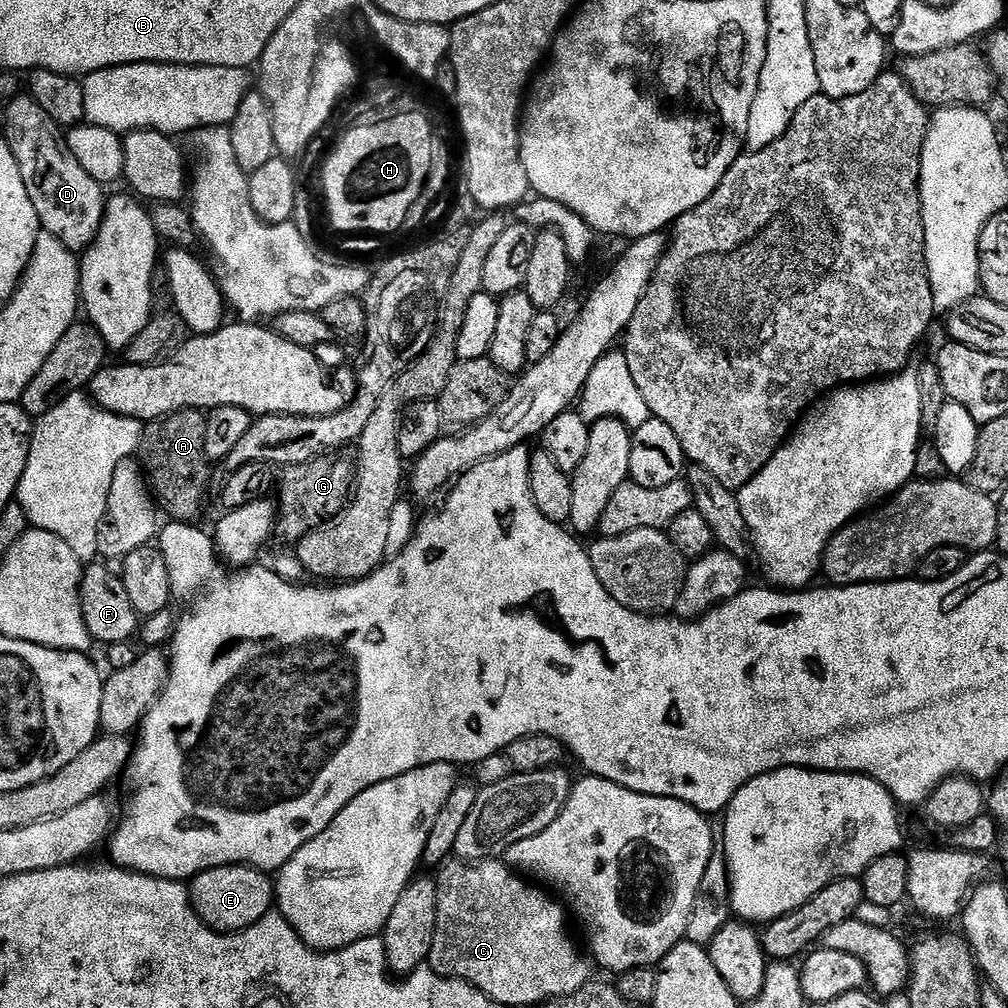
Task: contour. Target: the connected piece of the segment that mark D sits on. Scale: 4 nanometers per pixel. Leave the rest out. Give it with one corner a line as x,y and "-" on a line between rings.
17,94
11,97
3,108
2,132
8,137
8,143
12,145
12,153
18,162
18,170
22,170
22,182
26,182
26,194
30,202
34,202
34,210
38,210
41,229
54,234
54,238
58,238
58,242
62,242
66,250
83,254
96,241
96,235
104,217
105,185
99,184
94,178
90,178
90,174
86,174
86,170
82,170
78,158
70,154
65,137
58,131
56,123
48,117
46,110
42,110
42,106
38,106
38,102
34,102
32,96

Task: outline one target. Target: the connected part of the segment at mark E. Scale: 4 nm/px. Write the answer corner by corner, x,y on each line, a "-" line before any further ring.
227,864
221,868
208,868
199,872
190,881
192,909
200,915
200,920
214,932
235,934
254,926
274,908
274,884
258,868
246,864

